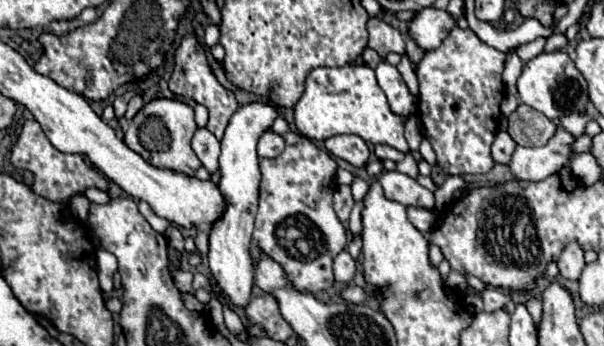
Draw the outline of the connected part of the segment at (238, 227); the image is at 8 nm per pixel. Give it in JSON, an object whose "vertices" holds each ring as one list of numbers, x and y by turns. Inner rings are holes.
{"vertices":[[254,102,236,110,230,118,226,134,222,138,222,154,220,154,220,182,218,188,226,198,228,210,226,214,210,228,210,272,216,284,222,288,224,296,228,296,234,308,246,308,250,302,252,286,254,286,254,260,250,256,250,236,254,226,254,214,258,210,258,184,260,184,260,170,258,170,258,154,256,144,260,134,272,126,276,118,276,110,270,104]]}

